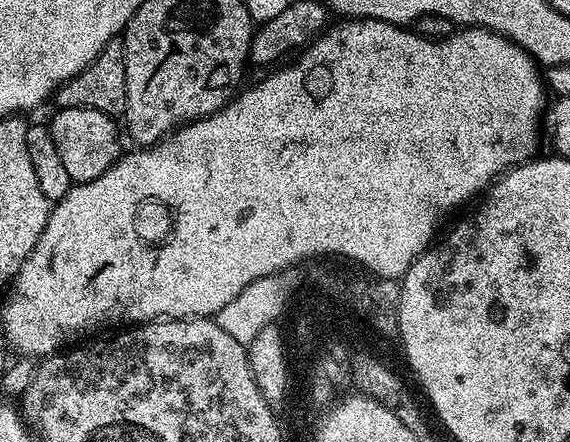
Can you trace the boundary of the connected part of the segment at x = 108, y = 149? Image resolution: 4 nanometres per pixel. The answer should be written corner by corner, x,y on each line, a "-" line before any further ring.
85,107
59,109
56,114
56,117
49,121
49,128
57,152
61,155
62,166
71,176
72,182
92,181
105,175
105,171
109,171
111,164
121,156
116,118

